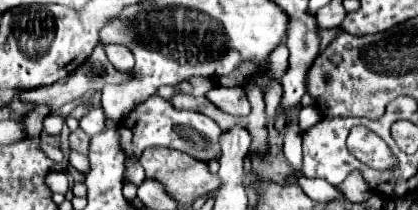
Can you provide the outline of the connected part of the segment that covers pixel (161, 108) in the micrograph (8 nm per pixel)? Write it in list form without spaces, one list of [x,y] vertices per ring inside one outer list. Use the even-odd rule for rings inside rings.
[[[157,95],[139,103],[131,111],[131,115],[125,115],[121,119],[117,131],[119,131],[121,149],[125,153],[125,177],[129,183],[133,183],[137,187],[143,183],[145,173],[143,173],[141,165],[133,163],[131,159],[139,159],[139,155],[143,153],[145,147],[155,147],[155,145],[175,147],[201,161],[209,161],[209,159],[215,159],[221,155],[221,149],[219,149],[221,127],[211,117],[197,113],[197,111],[189,111],[189,109],[175,109],[169,101],[165,101]]]

